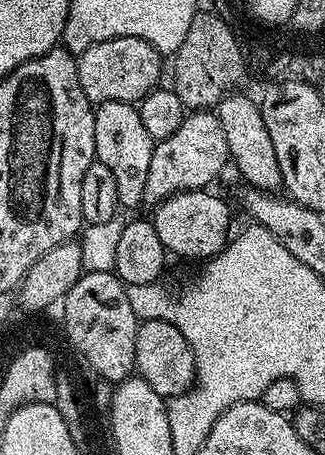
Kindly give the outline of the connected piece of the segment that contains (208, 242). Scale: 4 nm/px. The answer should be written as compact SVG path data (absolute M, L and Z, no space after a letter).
M199 190L196 192L177 192L175 196L169 196L161 204L153 209L152 219L156 226L156 234L160 242L164 242L167 253L183 256L186 260L198 260L205 262L211 256L217 256L226 247L231 239L230 232L230 208L218 196L213 196L213 191Z

